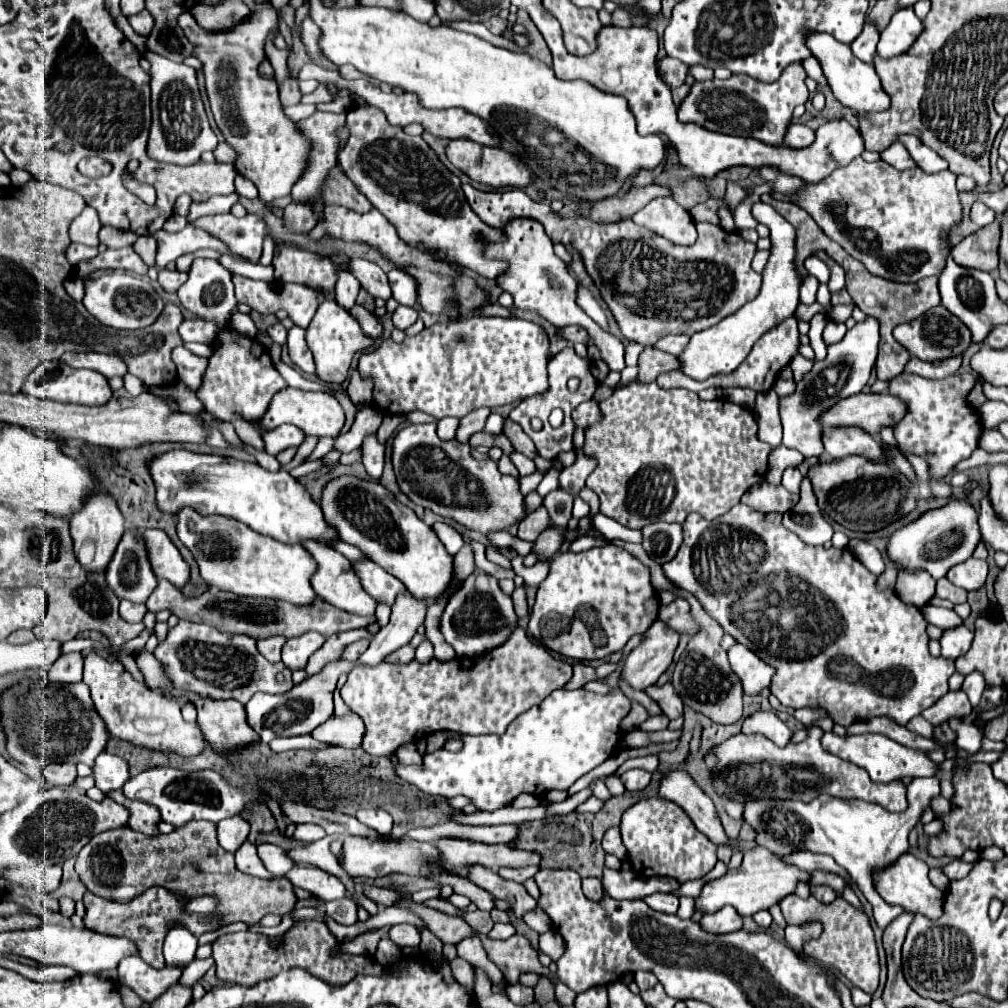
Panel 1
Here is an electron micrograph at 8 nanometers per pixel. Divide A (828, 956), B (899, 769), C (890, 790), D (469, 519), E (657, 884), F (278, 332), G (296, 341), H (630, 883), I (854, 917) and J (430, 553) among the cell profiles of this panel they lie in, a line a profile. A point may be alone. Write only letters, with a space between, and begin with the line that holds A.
A I
B
C
D
E H
F
G
J

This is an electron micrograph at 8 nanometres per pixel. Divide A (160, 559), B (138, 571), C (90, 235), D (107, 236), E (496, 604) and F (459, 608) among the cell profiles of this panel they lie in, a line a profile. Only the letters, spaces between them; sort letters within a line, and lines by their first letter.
A
B
C
D
E F

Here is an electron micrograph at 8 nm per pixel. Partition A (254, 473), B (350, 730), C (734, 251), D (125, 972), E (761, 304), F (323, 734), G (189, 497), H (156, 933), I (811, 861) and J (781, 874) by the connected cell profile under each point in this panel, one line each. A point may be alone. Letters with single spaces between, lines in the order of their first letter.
A G
B F
C
D
E
H
I
J

